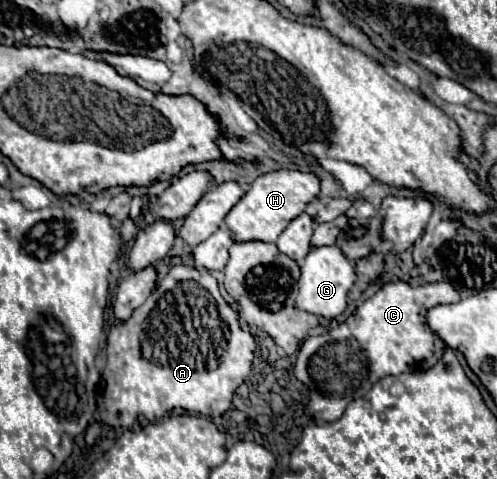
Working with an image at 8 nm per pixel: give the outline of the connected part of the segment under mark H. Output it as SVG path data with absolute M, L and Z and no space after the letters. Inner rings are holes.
M284 168L262 174L246 190L242 200L230 210L224 224L232 230L236 242L246 242L246 240L276 242L282 230L286 230L286 226L306 210L306 206L318 196L318 192L320 192L320 180L314 172Z

